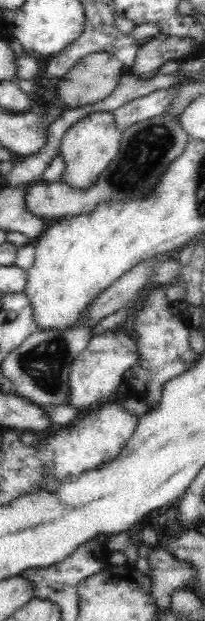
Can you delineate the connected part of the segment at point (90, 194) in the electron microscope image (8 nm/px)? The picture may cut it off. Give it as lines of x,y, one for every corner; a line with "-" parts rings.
164,114
138,120
121,131
121,143
115,158
112,158
94,184
88,188
74,188
62,180
34,182
27,188
25,196
28,210
42,218
61,218
88,214
100,203
146,198
167,168
184,152
188,141
188,133
175,116

